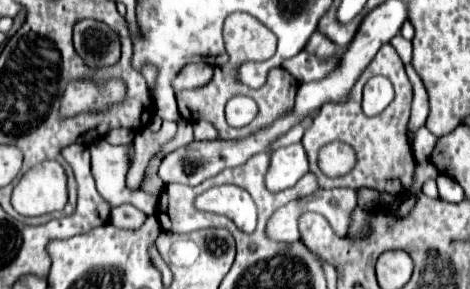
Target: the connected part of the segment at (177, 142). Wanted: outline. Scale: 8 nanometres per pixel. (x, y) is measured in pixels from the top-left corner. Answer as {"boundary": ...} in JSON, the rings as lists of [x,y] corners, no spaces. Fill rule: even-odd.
{"boundary":[[[181,118],[181,120],[177,122],[177,132],[175,132],[175,136],[161,146],[161,150],[157,152],[157,156],[163,156],[163,154],[167,154],[167,152],[173,152],[175,148],[181,148],[181,146],[185,146],[185,144],[189,144],[189,142],[193,142],[193,130],[191,130],[191,124]]]}

